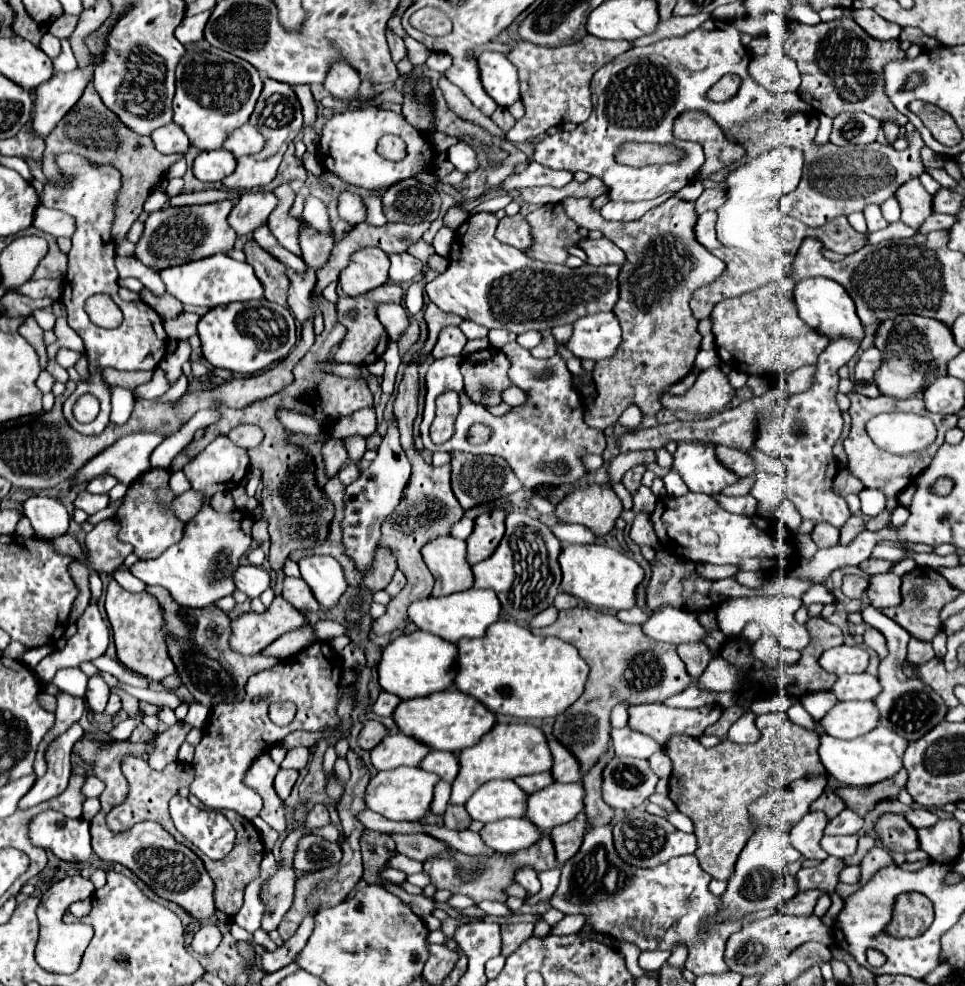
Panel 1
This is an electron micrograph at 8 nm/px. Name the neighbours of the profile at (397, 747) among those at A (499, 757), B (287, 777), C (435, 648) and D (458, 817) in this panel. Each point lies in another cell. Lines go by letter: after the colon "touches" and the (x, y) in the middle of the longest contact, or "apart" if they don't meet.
A: apart
B: apart
C: apart
D: apart

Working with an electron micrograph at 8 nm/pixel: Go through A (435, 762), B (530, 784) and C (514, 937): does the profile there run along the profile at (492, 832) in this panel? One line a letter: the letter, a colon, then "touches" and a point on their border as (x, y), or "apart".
A: apart
B: apart
C: apart

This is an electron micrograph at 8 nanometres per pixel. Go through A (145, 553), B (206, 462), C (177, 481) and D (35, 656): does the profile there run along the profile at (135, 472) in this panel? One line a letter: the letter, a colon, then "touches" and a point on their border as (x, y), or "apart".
A: touches (140, 475)
B: apart
C: apart
D: apart

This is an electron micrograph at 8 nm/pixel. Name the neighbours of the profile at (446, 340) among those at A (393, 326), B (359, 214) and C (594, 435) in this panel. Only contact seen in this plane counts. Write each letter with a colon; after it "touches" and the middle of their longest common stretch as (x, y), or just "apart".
A: apart
B: apart
C: touches (448, 355)

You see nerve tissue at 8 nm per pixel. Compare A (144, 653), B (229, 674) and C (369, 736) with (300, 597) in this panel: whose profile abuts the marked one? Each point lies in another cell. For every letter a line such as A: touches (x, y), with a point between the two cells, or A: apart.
A: apart
B: apart
C: apart

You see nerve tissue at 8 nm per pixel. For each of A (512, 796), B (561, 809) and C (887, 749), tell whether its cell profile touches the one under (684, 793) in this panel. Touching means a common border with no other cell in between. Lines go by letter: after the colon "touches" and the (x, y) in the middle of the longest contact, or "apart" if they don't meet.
A: apart
B: apart
C: touches (817, 737)

